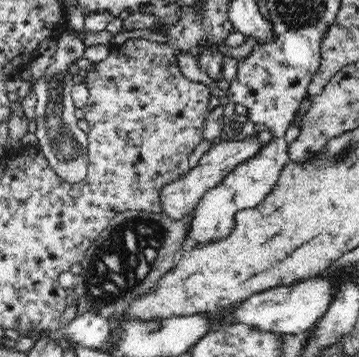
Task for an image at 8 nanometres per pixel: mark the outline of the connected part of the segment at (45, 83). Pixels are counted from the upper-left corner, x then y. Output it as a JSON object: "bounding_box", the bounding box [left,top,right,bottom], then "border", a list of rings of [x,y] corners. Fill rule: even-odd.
{"bounding_box":[32,33,89,184],"border":[[[74,33],[74,37],[72,37],[74,57],[70,53],[72,49],[66,49],[66,51],[58,49],[54,59],[50,59],[52,65],[49,65],[41,79],[34,81],[32,90],[37,97],[36,120],[32,125],[32,130],[39,140],[38,145],[50,167],[58,174],[60,180],[69,184],[78,184],[79,181],[86,179],[89,169],[88,138],[87,134],[78,128],[79,120],[76,118],[76,108],[71,96],[75,83],[73,75],[68,72],[68,65],[77,59],[84,58],[86,47],[82,40]]]}

